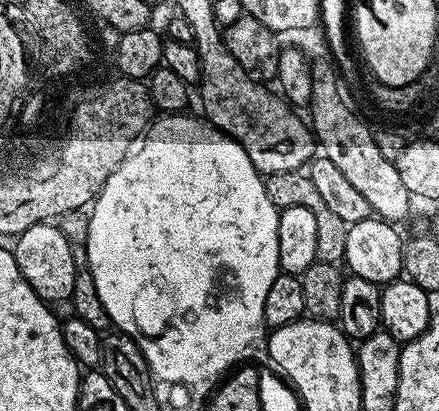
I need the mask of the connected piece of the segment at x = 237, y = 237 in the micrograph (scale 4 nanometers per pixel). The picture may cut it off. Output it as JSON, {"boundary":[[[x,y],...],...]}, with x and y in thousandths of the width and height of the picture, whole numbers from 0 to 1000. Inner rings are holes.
{"boundary":[[[371,277],[344,302],[330,338],[314,353],[319,360],[310,358],[271,401],[214,484],[200,540],[196,650],[205,655],[212,686],[219,689],[230,742],[246,759],[255,791],[294,822],[303,822],[303,832],[312,832],[355,927],[371,932],[374,925],[380,934],[462,934],[487,915],[506,917],[519,900],[533,898],[551,878],[544,873],[560,861],[563,844],[579,832],[590,798],[601,796],[604,723],[613,715],[613,696],[622,696],[622,676],[631,676],[640,659],[631,618],[631,540],[638,509],[626,506],[622,491],[613,491],[613,472],[604,472],[599,450],[601,431],[579,409],[565,375],[558,375],[558,365],[538,341],[526,341],[497,311],[481,309],[478,299],[460,290],[442,292],[426,280]]]}

